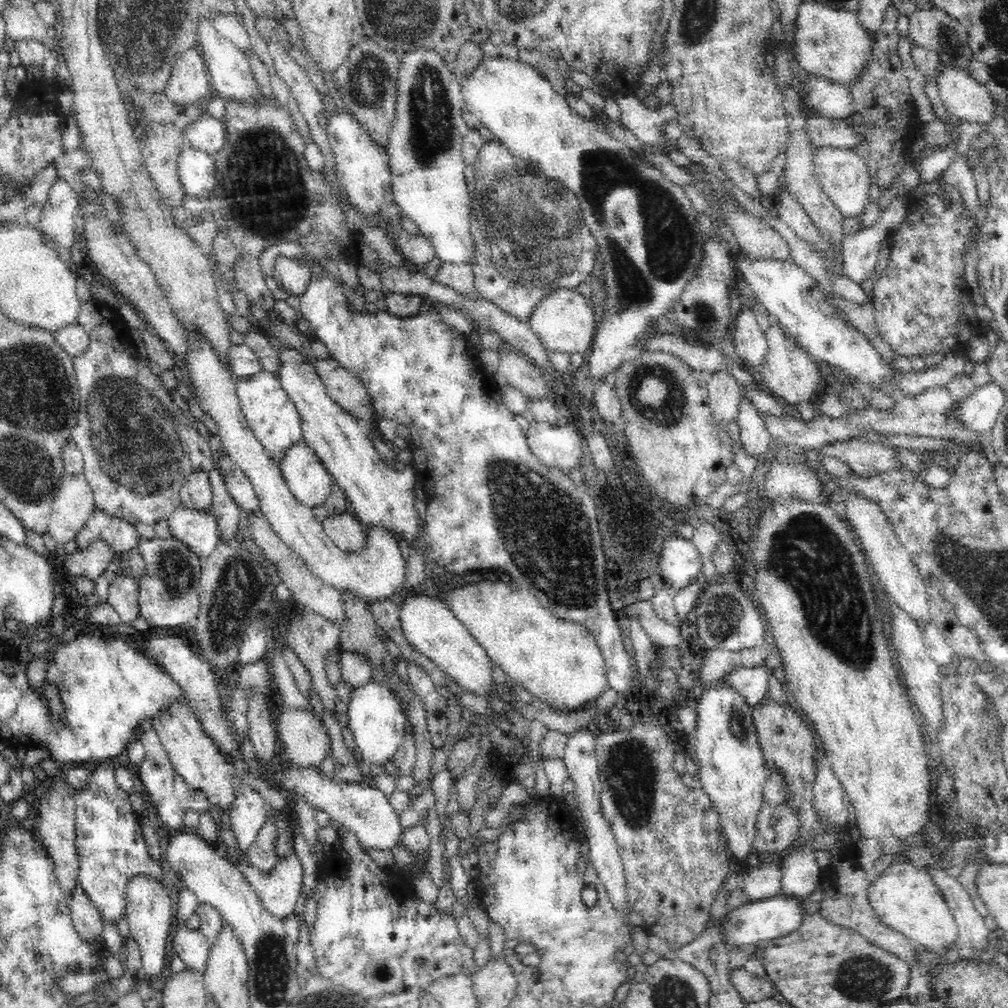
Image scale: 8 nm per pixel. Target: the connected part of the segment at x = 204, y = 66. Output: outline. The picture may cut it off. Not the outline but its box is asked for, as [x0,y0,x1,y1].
[165,45,211,105]

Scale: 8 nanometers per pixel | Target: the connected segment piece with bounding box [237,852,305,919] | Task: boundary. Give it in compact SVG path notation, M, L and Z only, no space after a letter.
M294 853L278 861L270 877L263 875L254 867L249 867L244 862L237 866L248 883L258 893L262 904L280 919L297 913L303 899L302 891L304 880L304 866Z

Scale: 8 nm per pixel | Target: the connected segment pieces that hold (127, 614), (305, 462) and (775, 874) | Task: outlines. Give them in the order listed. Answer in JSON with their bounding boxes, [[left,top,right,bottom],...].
[[107,576,142,624],[280,442,334,506],[739,862,782,902]]

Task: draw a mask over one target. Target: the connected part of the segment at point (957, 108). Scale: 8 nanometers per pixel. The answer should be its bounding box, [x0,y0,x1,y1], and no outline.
[936,65,998,126]

